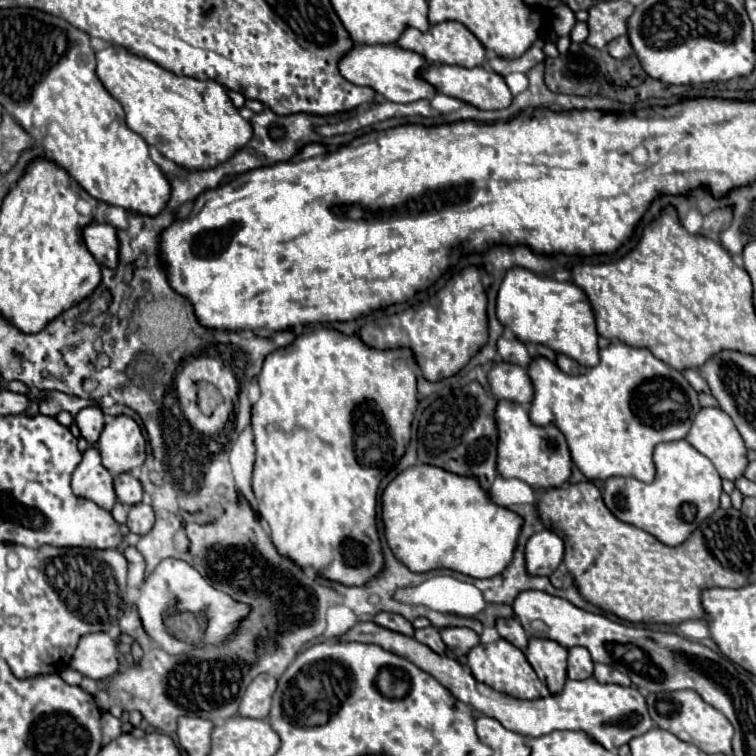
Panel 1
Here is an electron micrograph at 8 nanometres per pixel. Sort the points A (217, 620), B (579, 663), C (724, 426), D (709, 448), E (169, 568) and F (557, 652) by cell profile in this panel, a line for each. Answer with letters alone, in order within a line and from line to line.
A E
B
C D
F

